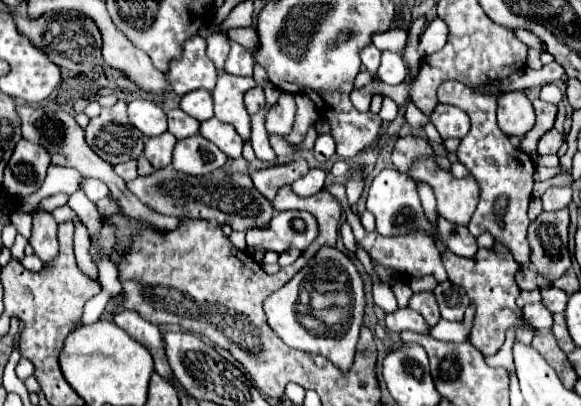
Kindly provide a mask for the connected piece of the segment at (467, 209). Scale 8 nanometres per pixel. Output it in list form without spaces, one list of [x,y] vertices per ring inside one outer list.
[[[418,157],[412,163],[408,177],[426,181],[434,189],[438,213],[442,217],[460,225],[466,225],[470,221],[480,197],[480,189],[474,177],[466,175],[462,179],[456,179],[450,171],[440,169],[434,157]]]

